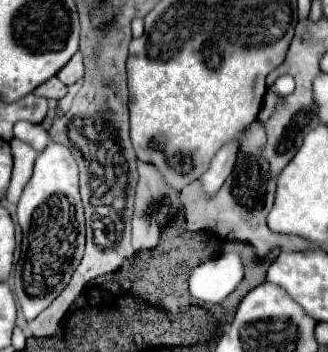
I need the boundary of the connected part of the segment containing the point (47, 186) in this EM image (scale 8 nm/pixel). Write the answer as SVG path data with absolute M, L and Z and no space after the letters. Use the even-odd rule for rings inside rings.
M50 142L36 158L34 174L18 202L18 224L22 228L22 250L16 264L16 298L26 320L34 320L66 288L84 254L84 208L78 194L78 164L64 144Z

